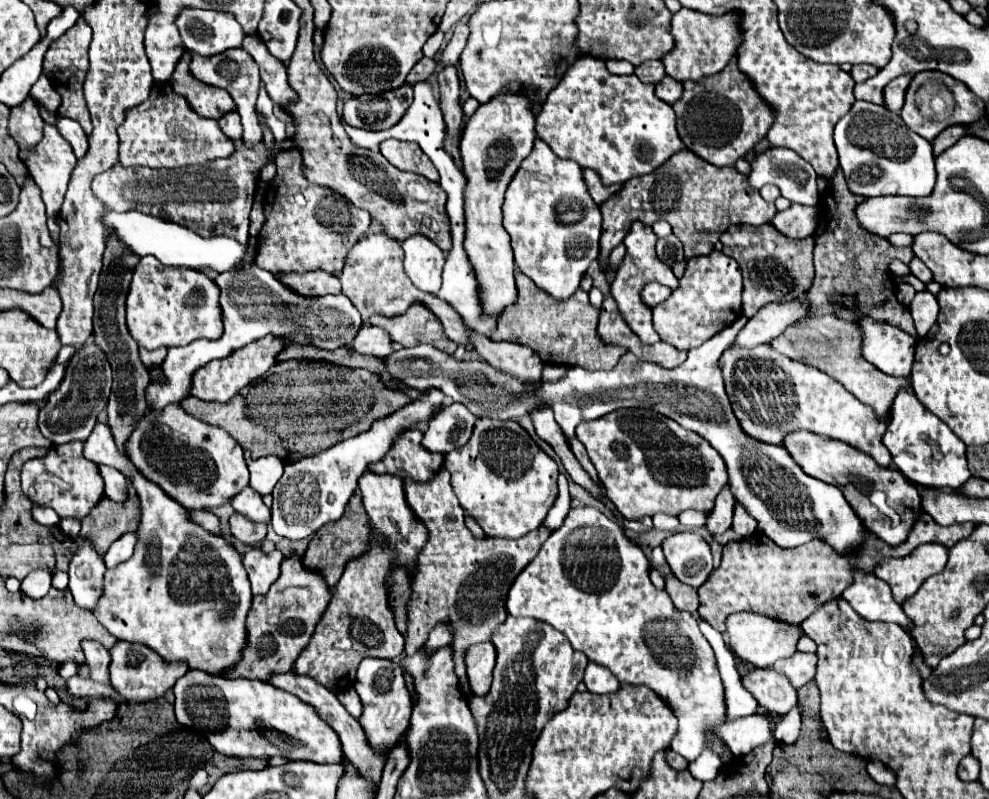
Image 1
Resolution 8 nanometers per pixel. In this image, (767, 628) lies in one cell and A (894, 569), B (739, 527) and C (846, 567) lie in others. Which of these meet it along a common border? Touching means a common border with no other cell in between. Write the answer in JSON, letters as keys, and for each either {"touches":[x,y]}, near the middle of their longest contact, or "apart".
{"A":"apart","B":"apart","C":{"touches":[754,612]}}

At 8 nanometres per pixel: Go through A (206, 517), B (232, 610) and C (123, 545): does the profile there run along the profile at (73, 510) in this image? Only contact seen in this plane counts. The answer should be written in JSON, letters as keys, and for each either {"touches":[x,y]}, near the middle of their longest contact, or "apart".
{"A":"apart","B":{"touches":[85,456]},"C":"apart"}

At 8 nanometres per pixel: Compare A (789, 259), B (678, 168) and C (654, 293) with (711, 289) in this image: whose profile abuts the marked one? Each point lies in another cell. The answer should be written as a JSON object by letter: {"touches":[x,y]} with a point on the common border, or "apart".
{"A":{"touches":[742,277]},"B":{"touches":[700,254]},"C":{"touches":[663,300]}}

